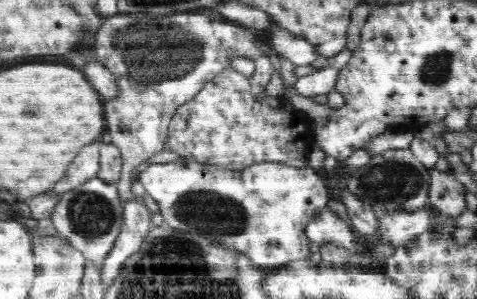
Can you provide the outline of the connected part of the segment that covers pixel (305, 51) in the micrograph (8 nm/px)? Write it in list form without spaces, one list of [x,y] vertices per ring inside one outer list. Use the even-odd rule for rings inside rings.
[[[274,24],[269,31],[269,41],[271,41],[271,50],[275,49],[279,56],[287,57],[295,65],[310,65],[317,57],[315,48],[303,38],[289,33],[284,27]]]

